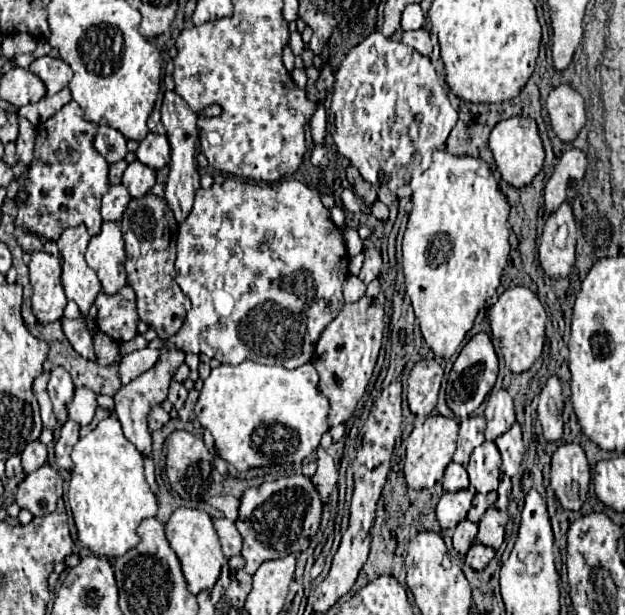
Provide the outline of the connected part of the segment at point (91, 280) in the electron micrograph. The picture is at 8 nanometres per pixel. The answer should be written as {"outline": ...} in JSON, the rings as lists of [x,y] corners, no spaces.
{"outline":[[[77,225],[61,233],[57,247],[63,261],[61,281],[63,281],[67,299],[73,299],[79,305],[81,315],[87,321],[87,329],[93,333],[95,323],[93,319],[89,319],[89,307],[93,305],[95,297],[101,293],[101,283],[97,279],[97,273],[85,263],[85,249],[89,239],[91,237],[85,225]]]}

